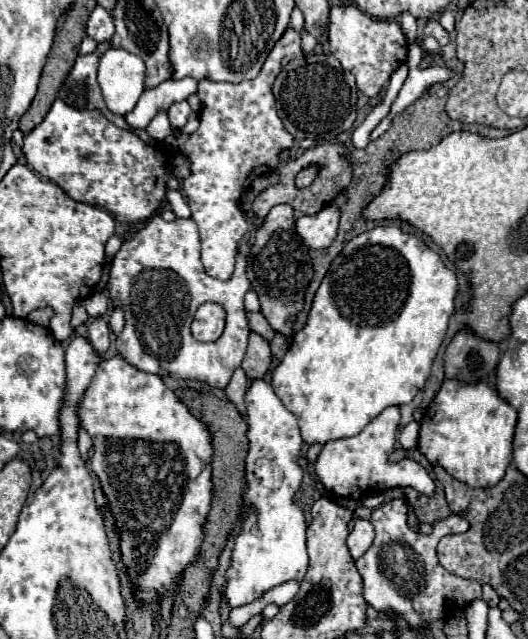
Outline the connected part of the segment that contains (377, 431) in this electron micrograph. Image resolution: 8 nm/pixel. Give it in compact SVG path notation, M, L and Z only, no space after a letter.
M393 405L383 409L361 433L347 439L325 443L315 461L315 473L325 485L325 489L347 499L365 499L391 487L413 487L423 495L429 497L435 495L435 481L419 463L415 461L399 461L399 465L387 463L387 457L395 451L395 439L397 439L395 435L399 419L401 419L399 407Z

